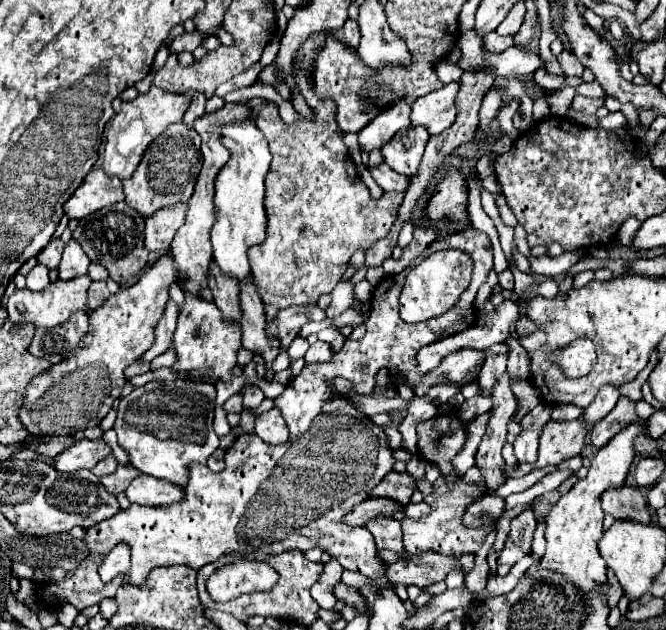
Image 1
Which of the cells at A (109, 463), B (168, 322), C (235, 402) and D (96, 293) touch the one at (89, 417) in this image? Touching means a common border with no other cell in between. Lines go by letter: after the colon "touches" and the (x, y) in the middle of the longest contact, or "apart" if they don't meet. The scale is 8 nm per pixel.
A: apart
B: touches (154, 329)
C: apart
D: touches (101, 303)

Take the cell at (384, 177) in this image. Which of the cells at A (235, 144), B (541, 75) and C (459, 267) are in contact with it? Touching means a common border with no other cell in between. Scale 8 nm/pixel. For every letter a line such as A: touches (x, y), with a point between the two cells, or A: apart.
A: apart
B: apart
C: apart

